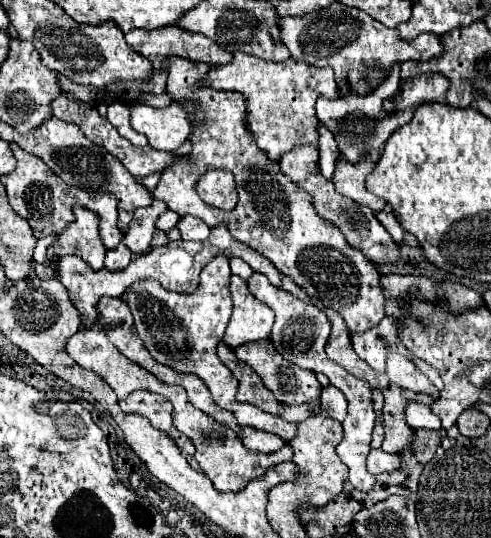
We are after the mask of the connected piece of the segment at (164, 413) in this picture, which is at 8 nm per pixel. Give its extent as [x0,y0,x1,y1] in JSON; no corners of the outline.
[119,391,191,451]

